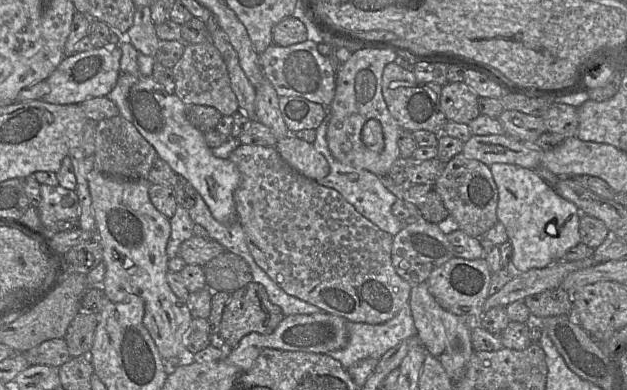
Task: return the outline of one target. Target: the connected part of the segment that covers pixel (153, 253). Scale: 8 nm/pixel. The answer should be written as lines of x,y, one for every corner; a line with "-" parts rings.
93,169
88,175
88,185
97,238
103,248
103,262
106,266
103,280
106,298
113,303
119,303
129,295
141,297
144,301
143,325
154,340
164,362
173,367
179,366
178,360
181,360
181,354
186,349
185,338
193,318
185,301
174,294
166,280
169,260
166,246
171,234
170,219
160,213
150,201
151,183
147,179
123,179

